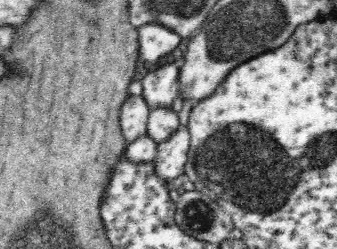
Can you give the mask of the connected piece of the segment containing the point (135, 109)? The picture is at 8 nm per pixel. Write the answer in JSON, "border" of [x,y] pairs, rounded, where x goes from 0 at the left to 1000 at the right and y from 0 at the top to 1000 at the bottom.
{"border":[[[383,386],[356,442],[356,518],[374,574],[389,574],[433,542],[433,502],[445,434],[424,390]]]}

